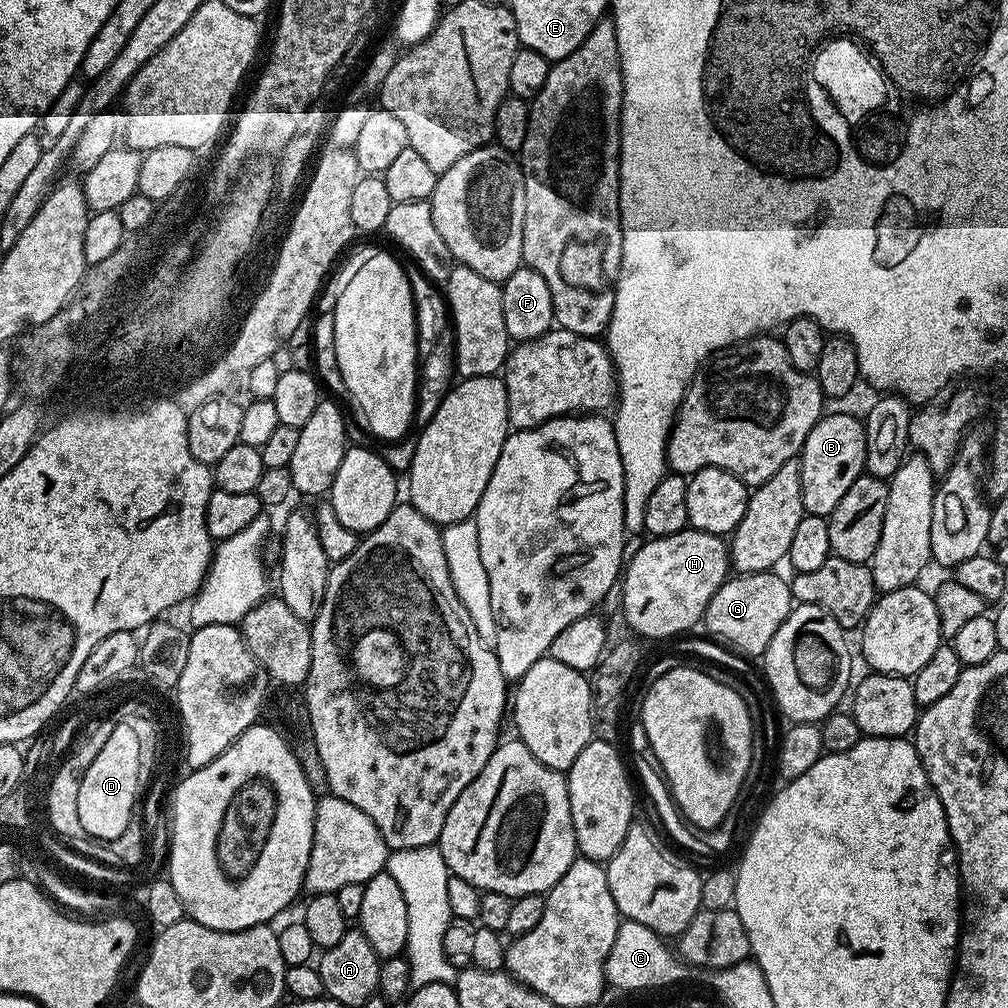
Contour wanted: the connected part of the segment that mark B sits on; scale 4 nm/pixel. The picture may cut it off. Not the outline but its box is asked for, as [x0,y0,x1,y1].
[800,412,866,517]

